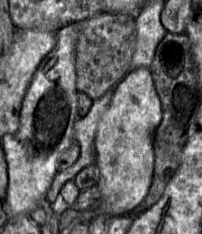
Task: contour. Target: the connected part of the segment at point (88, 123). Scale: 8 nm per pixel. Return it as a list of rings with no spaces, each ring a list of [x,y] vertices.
[[[114,88],[96,99],[88,114],[84,117],[78,117],[75,121],[73,138],[74,143],[78,144],[80,147],[80,155],[71,167],[62,172],[58,172],[55,175],[45,196],[45,200],[50,204],[55,202],[65,183],[69,180],[73,180],[80,171],[94,164],[94,139],[98,123],[110,105],[113,97],[113,91]]]

